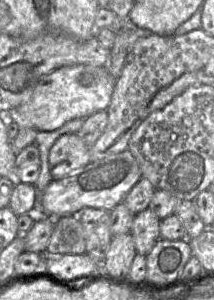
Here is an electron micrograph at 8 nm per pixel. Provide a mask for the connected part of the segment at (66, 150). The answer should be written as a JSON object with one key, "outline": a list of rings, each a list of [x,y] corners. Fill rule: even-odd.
{"outline":[[[76,133],[59,137],[49,152],[49,169],[53,180],[60,180],[90,162],[89,146]]]}

